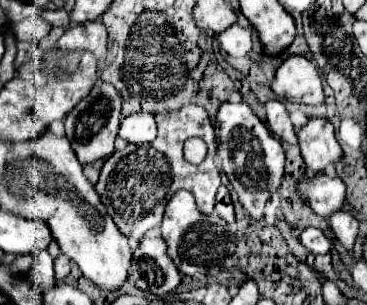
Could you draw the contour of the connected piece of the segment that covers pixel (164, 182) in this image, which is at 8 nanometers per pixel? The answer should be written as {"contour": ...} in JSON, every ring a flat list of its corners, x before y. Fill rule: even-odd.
{"contour":[[197,104,183,106,175,112,159,112,155,116,157,136,149,144,127,144,125,150,113,152,101,170,99,182,95,186,101,202,105,204,109,216,117,224,123,236,129,240,141,240,147,230,161,224,165,204,177,190,189,190,195,196,199,212,211,214,215,206,215,194,221,184,219,168,217,168,217,144,215,144,215,128,209,120,205,108],[191,136,199,136,207,142,207,158,201,164,189,164,183,158,183,142]]}

